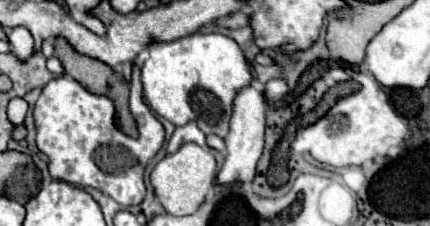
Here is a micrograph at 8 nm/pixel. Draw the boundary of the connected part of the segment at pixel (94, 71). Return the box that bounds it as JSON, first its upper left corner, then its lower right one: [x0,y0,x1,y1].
[55,37,137,137]

